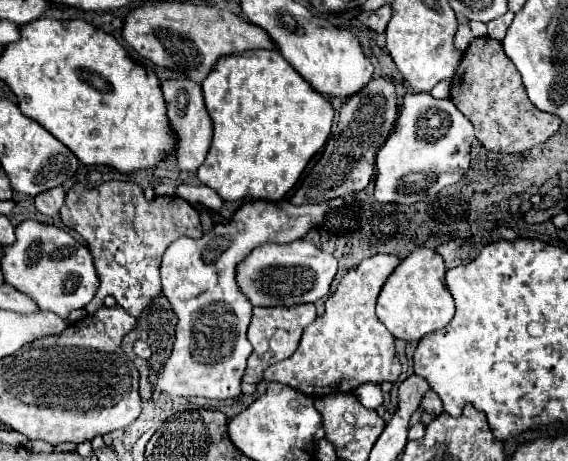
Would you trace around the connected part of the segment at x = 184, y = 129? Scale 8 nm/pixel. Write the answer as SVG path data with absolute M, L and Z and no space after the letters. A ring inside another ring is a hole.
M166 79L162 81L162 93L168 105L170 125L178 139L176 151L174 151L178 167L182 171L196 171L204 163L212 141L212 121L202 99L202 87L190 79Z

